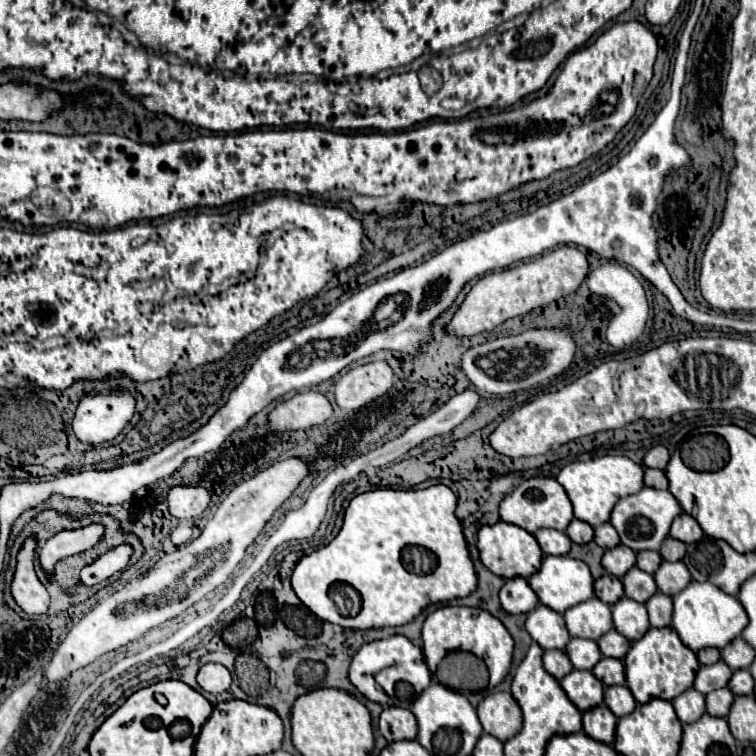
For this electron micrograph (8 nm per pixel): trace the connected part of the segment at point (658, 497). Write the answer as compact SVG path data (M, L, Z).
M643 487L639 493L623 497L613 513L611 513L611 523L617 529L621 543L627 545L633 551L659 551L663 539L669 535L671 521L681 513L679 501L669 493L669 491L659 491L653 487Z

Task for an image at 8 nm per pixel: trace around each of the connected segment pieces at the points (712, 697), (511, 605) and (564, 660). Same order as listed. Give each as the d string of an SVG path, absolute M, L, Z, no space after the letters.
M727 687L715 689L715 691L707 693L705 695L707 713L713 715L713 717L727 717L729 715L729 709L733 705L733 699L735 699L735 695Z
M513 577L501 587L501 605L507 613L529 613L539 605L539 599L527 579Z
M545 651L545 655L543 655L543 667L545 667L553 677L557 677L559 681L561 681L567 673L573 671L573 665L571 665L571 661L569 661L569 657L567 657L565 651Z

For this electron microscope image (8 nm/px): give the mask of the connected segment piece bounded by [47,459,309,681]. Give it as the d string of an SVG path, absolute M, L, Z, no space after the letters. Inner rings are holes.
M287 459L237 485L217 507L213 519L205 525L197 539L183 545L181 551L159 559L149 573L129 581L121 591L103 599L77 625L71 627L47 665L47 681L65 679L97 657L139 639L149 629L181 615L195 601L219 587L233 573L237 563L243 559L245 549L255 541L275 509L295 491L307 473L307 463L303 459Z

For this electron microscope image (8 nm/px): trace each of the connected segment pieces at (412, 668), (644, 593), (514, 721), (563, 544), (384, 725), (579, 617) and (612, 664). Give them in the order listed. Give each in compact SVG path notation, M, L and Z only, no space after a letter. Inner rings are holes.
M391 635L381 641L371 641L365 643L353 657L351 669L349 669L349 679L351 683L369 699L379 705L397 705L395 697L395 683L407 681L415 687L415 693L419 695L425 687L431 683L431 671L425 665L425 657L421 647L413 645L407 637L403 635Z
M633 567L623 579L621 579L623 587L625 587L625 595L629 599L635 599L637 603L645 603L651 595L655 595L657 587L653 581L653 575Z
M491 693L477 705L477 715L483 725L483 731L497 737L499 741L507 741L521 731L523 715L513 701L511 693Z
M539 529L535 533L535 539L545 555L567 555L571 549L569 537L557 529Z
M387 707L381 713L379 731L389 743L401 739L415 739L417 735L415 715L405 707Z
M591 597L589 601L583 601L581 605L567 609L563 617L571 637L585 637L597 641L601 635L613 629L611 609L597 597Z
M603 657L595 667L593 675L603 683L603 685L625 685L625 667L623 661Z

